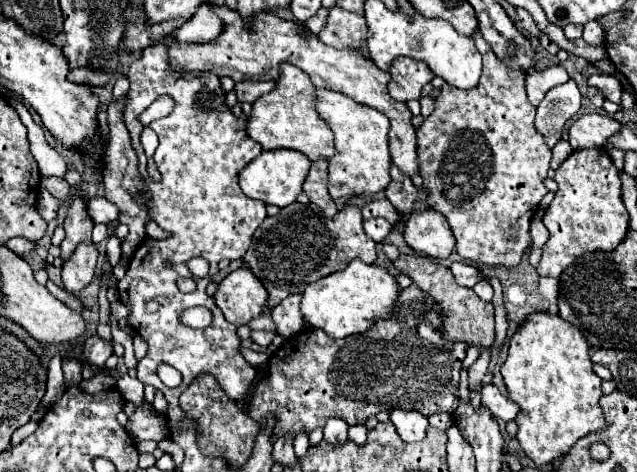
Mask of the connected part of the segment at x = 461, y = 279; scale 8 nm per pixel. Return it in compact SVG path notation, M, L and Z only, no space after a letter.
M454 262L454 264L450 266L450 270L452 270L456 282L458 282L460 286L468 286L468 288L472 288L474 284L478 284L478 282L484 278L484 274L480 272L478 266L466 264L466 262Z

